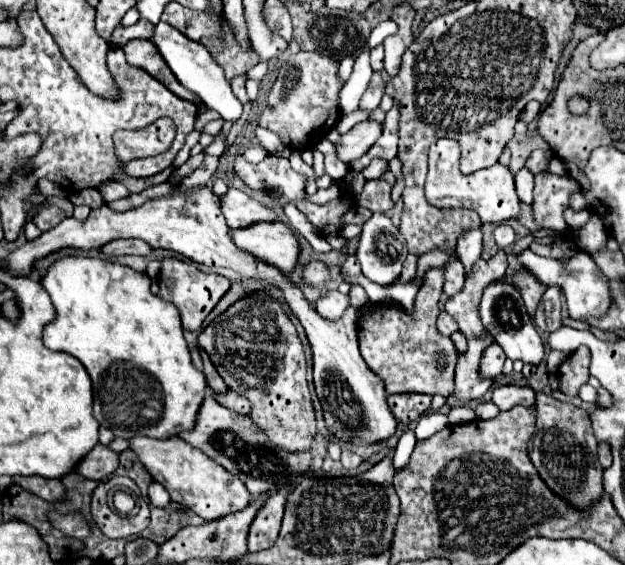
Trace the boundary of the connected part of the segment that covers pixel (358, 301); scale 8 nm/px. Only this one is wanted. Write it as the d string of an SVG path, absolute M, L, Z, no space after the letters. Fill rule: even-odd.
M352 285L352 289L350 289L350 303L358 309L358 307L362 307L366 301L368 301L368 295L366 295L364 287L362 287L362 285Z

